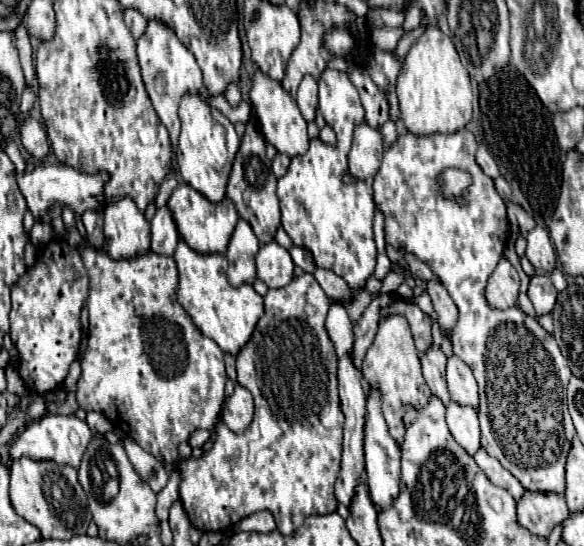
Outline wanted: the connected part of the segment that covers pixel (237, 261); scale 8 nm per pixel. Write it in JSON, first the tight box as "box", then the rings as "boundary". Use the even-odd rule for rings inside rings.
{"box":[227,219,259,287],"boundary":[[[239,219],[229,247],[227,247],[227,259],[229,259],[229,269],[227,277],[233,287],[241,283],[253,283],[255,277],[255,255],[259,251],[257,237],[253,235],[253,229],[245,219]]]}

